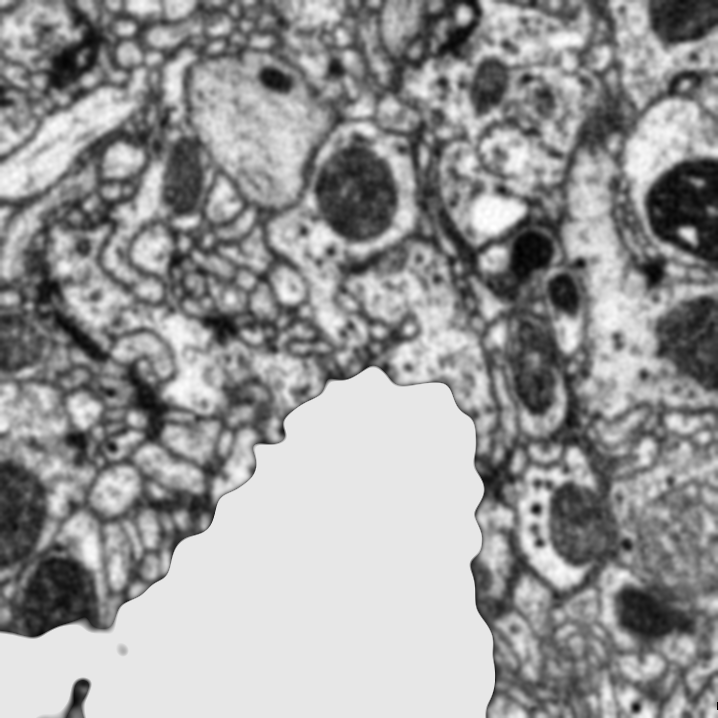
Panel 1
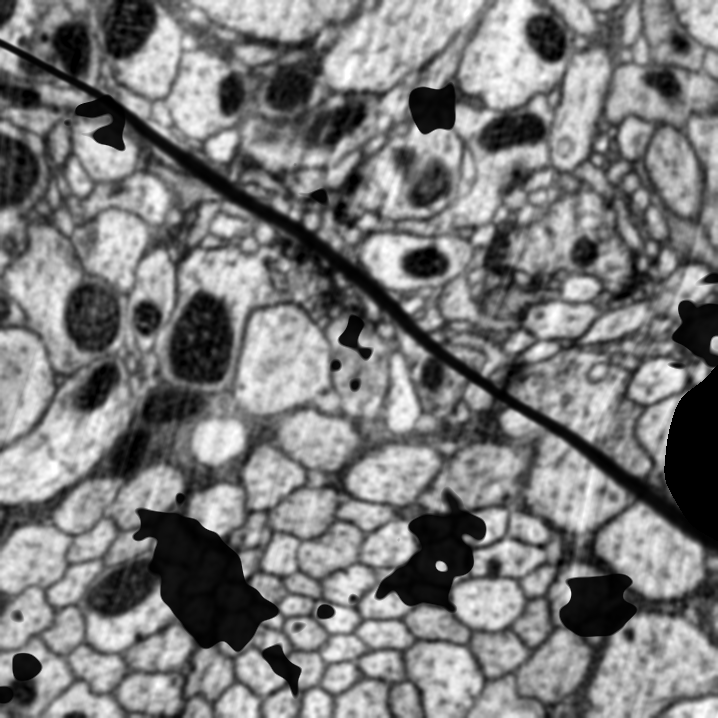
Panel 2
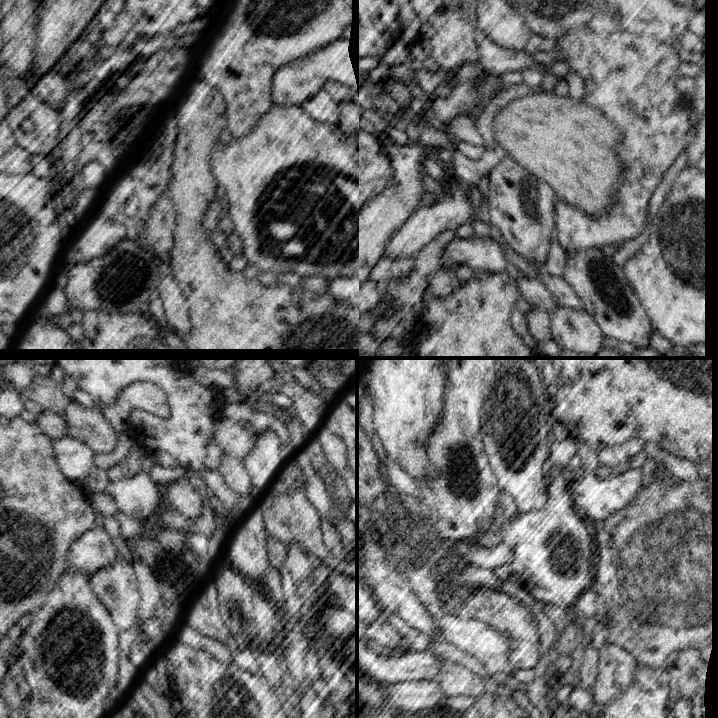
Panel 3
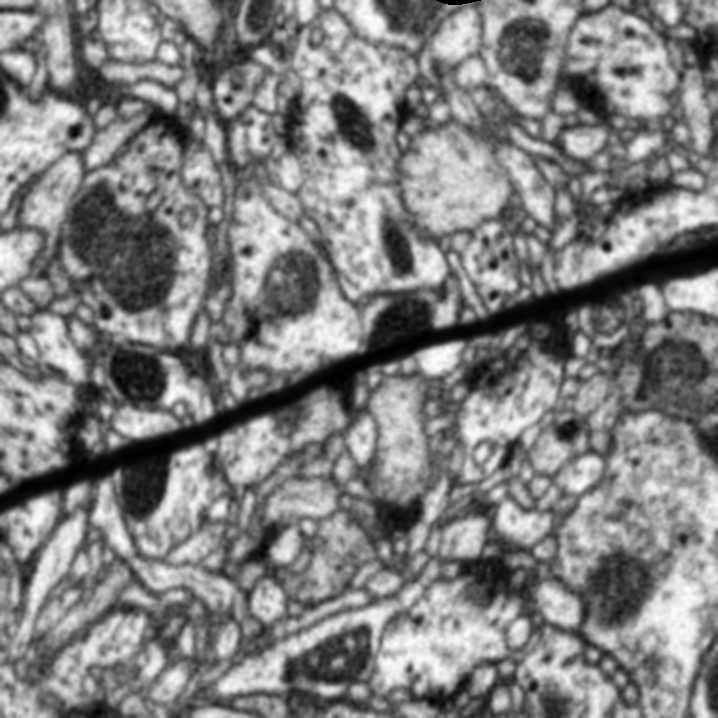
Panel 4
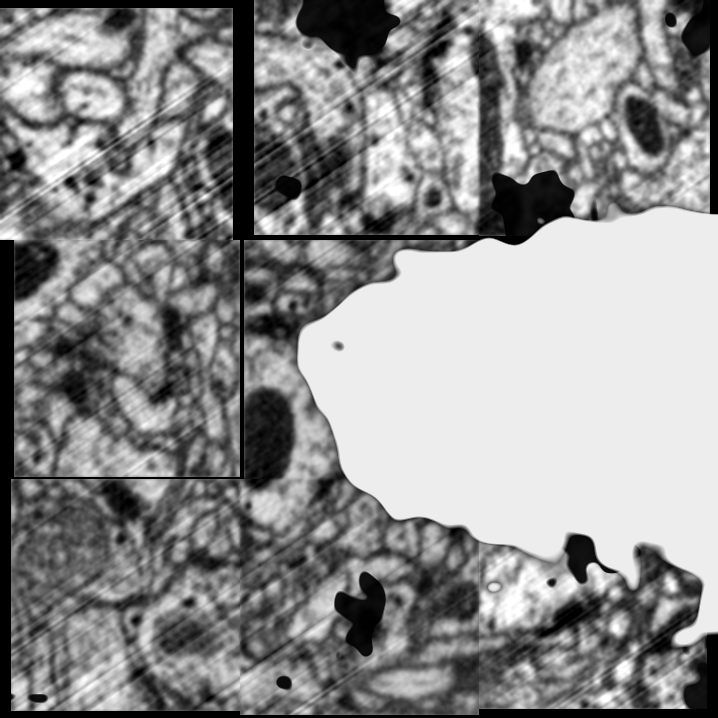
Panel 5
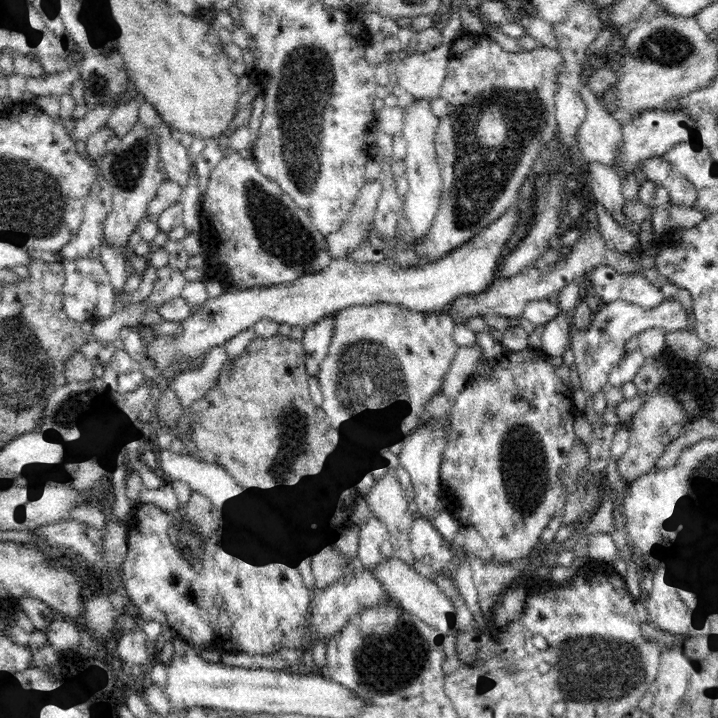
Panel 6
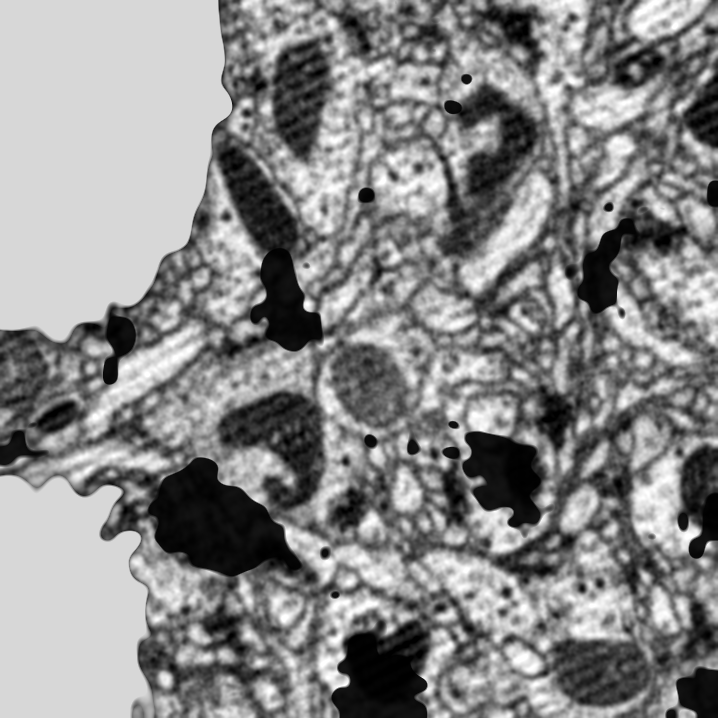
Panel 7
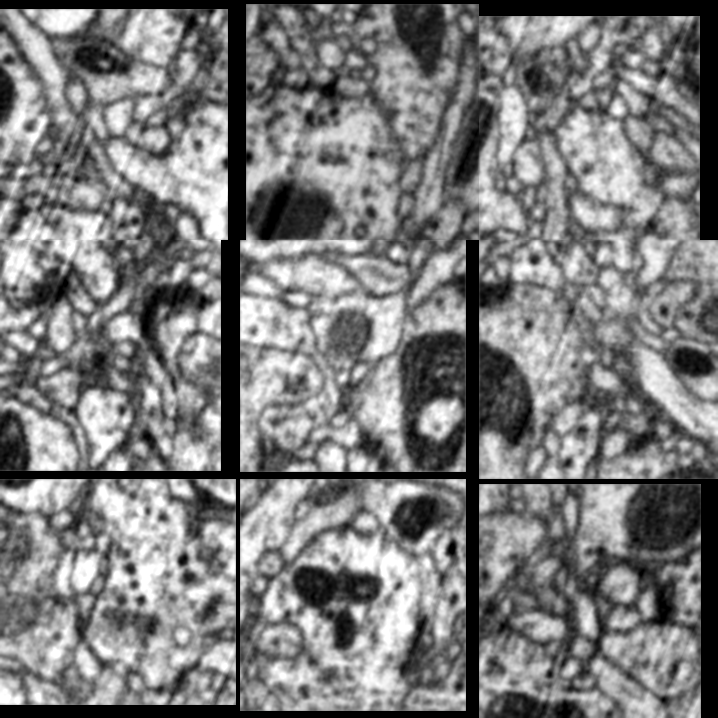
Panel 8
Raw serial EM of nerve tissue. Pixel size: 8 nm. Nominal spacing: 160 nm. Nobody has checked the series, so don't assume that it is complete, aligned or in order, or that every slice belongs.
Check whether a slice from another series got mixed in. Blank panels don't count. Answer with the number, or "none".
2

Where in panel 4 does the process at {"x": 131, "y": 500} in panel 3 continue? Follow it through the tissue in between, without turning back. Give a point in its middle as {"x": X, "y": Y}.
{"x": 529, "y": 530}

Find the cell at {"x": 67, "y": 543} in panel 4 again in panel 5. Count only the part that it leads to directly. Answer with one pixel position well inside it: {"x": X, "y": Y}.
{"x": 177, "y": 527}

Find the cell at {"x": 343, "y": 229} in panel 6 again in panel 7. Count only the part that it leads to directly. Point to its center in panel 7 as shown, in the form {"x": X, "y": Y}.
{"x": 316, "y": 264}

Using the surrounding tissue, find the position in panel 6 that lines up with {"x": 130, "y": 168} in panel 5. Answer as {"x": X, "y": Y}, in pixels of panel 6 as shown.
{"x": 654, "y": 185}

